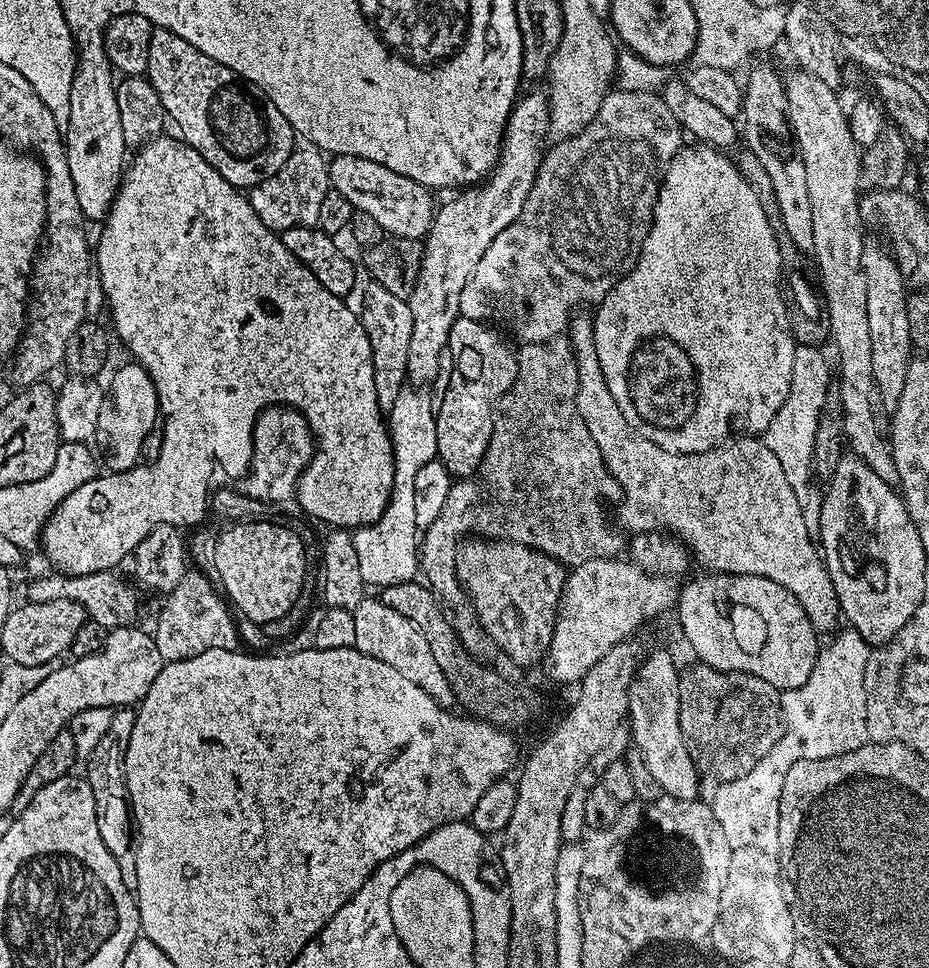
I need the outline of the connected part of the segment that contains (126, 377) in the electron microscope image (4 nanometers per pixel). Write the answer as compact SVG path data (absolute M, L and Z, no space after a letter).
M131 363L115 372L111 386L108 386L105 404L99 412L97 433L108 448L108 466L117 472L124 472L139 463L142 441L158 424L160 418L157 390L153 380L142 364Z

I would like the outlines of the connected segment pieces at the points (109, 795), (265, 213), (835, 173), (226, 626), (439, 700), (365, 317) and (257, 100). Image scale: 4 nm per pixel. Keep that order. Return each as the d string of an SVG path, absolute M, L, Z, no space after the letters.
M125 706L112 713L112 721L106 734L99 740L98 746L86 758L88 772L86 779L90 790L94 790L94 810L98 818L98 834L102 834L102 842L106 842L106 850L114 854L118 866L122 870L122 878L130 889L136 887L136 853L134 851L134 821L132 804L128 801L128 787L124 781L124 755L130 742L130 734L134 731L136 708Z
M315 146L297 147L286 158L282 170L250 189L254 214L267 228L279 234L291 228L315 228L318 225L318 210L322 198L330 191L328 165L325 153Z
M799 70L793 71L793 76L790 75L787 77L786 80L786 87L788 90L788 121L792 123L792 133L794 134L794 138L796 139L796 145L800 147L800 153L802 154L802 166L806 166L806 191L810 193L810 214L814 214L814 250L812 254L814 255L814 259L816 259L816 268L820 271L820 284L818 280L818 288L819 291L822 293L822 304L823 307L826 309L826 323L828 326L828 330L830 333L830 340L831 343L836 343L836 360L840 363L840 381L838 381L838 387L841 392L841 400L842 400L842 410L844 411L844 439L846 441L847 447L850 449L851 455L857 456L862 462L866 462L866 466L870 466L870 470L874 470L874 474L878 474L878 478L882 478L882 482L886 482L887 484L895 485L898 481L898 466L894 462L894 458L892 457L892 450L887 439L884 440L880 437L880 428L876 425L876 412L872 409L872 400L874 404L874 397L877 395L876 391L876 383L874 382L874 365L873 365L873 355L874 353L870 351L870 321L866 319L866 274L864 273L864 267L862 266L862 254L864 253L866 247L866 239L864 240L864 228L866 228L866 221L863 217L860 216L859 212L859 204L862 195L862 173L860 170L860 157L861 153L858 151L858 145L856 144L854 138L851 136L851 128L848 125L848 117L846 115L846 108L845 105L841 104L840 98L837 92L837 89L831 88L830 86L826 86L826 82L822 82L822 78L814 78L814 74L810 74L809 72L802 72Z
M200 570L185 572L182 582L178 582L178 586L174 586L174 590L163 597L164 605L160 608L154 635L158 642L158 654L162 654L166 662L194 658L194 654L210 650L237 647L233 613L225 597L218 591L217 585L215 583L212 585L203 574L205 573Z
M366 598L358 602L358 606L351 609L351 614L354 618L354 647L359 652L370 654L370 658L378 658L378 662L386 662L386 666L394 666L394 670L398 670L398 674L404 675L408 681L414 682L414 686L426 690L426 694L430 694L439 708L451 709L456 704L450 682L446 682L446 674L442 674L438 662L434 662L434 653L426 643L426 638L422 638L422 630L418 630L418 626L414 626L410 618L402 618L398 610L390 610L390 606L386 606L379 598Z
M369 283L366 299L362 301L362 310L358 315L370 342L376 395L379 396L381 405L391 406L408 375L410 334L414 334L414 318L410 314L410 306L405 297L390 294L390 290Z
M230 70L230 78L216 86L212 96L208 98L208 104L205 105L205 124L208 124L218 152L224 152L236 163L254 165L271 151L274 126L271 125L269 113L277 111L278 106L270 102L270 98L262 89Z

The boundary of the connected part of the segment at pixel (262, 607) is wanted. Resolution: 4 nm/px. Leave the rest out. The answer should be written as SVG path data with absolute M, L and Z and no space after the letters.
M258 519L233 523L233 528L226 529L214 540L211 567L216 568L220 575L223 595L230 601L231 607L257 626L263 626L281 620L292 609L300 596L306 573L304 544L299 534L280 524Z

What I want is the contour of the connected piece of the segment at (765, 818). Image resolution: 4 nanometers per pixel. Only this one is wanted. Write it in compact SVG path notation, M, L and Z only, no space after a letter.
M850 626L841 627L831 637L828 645L816 654L814 670L802 686L780 692L780 713L784 716L784 732L778 742L742 778L720 784L710 797L712 813L726 834L726 842L734 848L766 850L776 856L780 851L778 842L778 810L782 798L782 782L794 762L830 758L858 750L869 743L866 730L866 662L872 648Z

